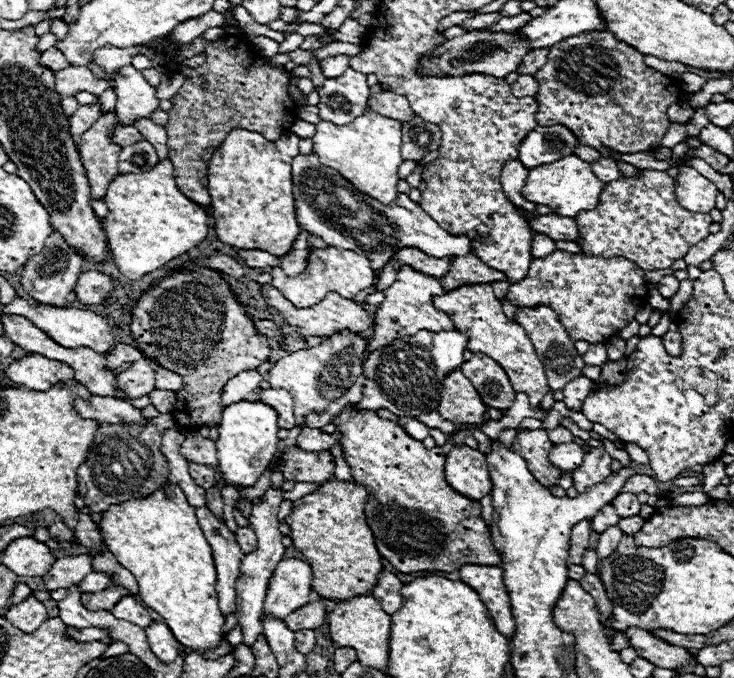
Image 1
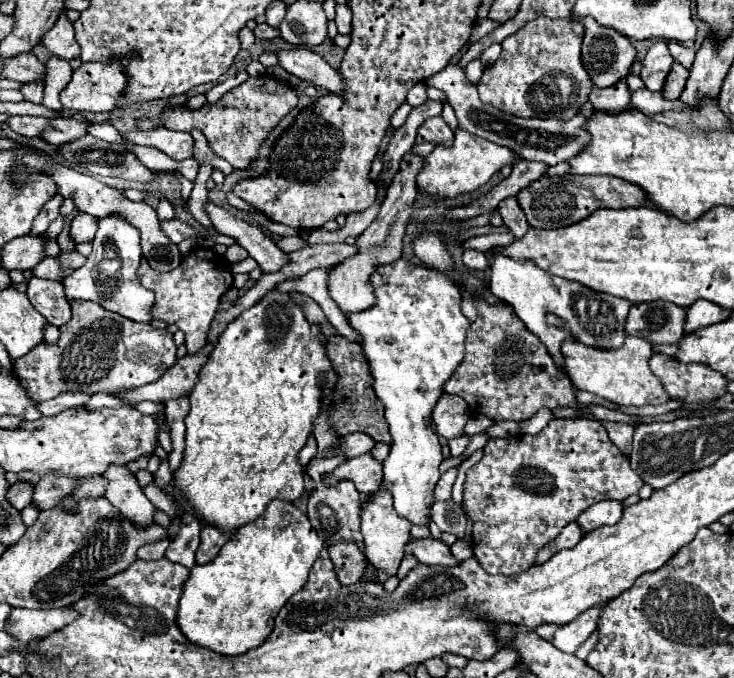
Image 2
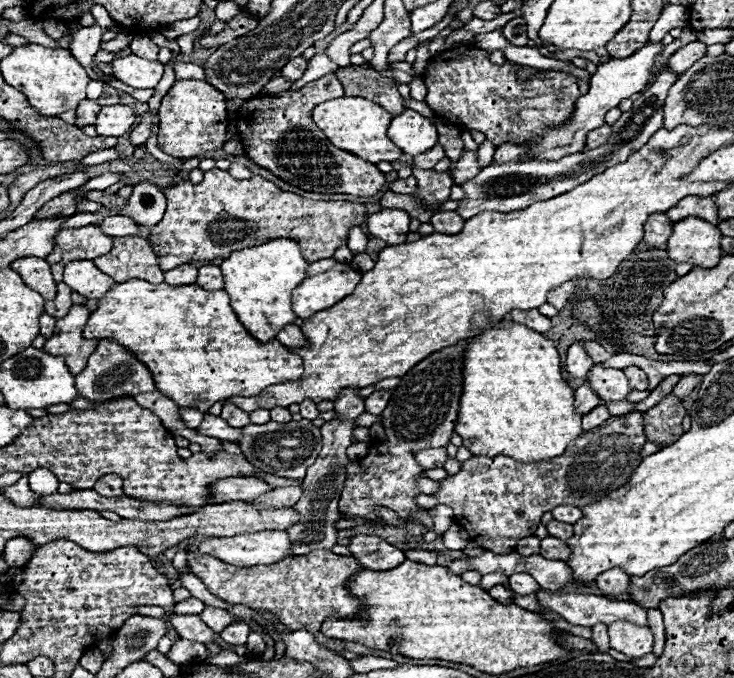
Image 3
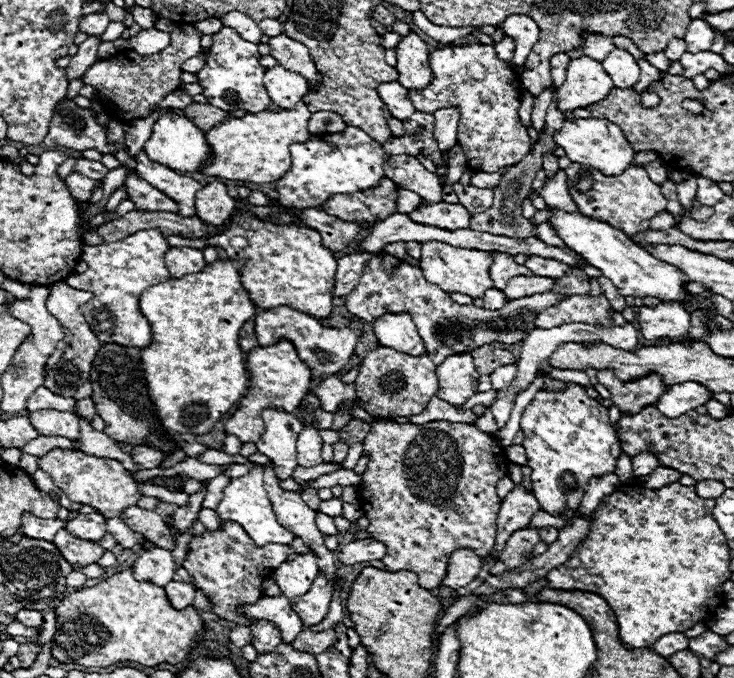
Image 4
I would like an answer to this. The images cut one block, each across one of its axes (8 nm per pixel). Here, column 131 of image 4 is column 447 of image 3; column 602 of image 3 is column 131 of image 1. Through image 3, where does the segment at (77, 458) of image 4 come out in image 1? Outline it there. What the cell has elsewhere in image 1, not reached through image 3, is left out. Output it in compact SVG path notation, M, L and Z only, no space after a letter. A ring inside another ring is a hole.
M160 414L148 424L100 424L90 444L86 462L76 470L78 494L92 512L104 512L110 504L142 498L168 484L168 460L160 452L162 434L176 422L172 414Z

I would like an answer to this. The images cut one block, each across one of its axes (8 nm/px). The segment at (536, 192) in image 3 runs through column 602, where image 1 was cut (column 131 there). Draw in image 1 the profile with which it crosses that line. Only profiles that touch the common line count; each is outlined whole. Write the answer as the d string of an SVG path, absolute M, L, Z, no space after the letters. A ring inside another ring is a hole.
M142 138L132 146L126 146L120 150L120 162L118 172L148 172L148 168L154 168L158 164L158 154L152 148L152 144Z

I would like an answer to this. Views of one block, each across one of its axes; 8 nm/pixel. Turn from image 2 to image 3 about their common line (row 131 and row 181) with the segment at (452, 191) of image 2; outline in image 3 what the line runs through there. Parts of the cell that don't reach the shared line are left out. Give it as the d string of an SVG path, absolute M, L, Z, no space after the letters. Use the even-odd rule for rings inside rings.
M464 152L462 158L454 164L454 172L452 174L454 174L454 182L462 184L462 182L474 178L478 172L480 172L480 166L476 162L476 154Z

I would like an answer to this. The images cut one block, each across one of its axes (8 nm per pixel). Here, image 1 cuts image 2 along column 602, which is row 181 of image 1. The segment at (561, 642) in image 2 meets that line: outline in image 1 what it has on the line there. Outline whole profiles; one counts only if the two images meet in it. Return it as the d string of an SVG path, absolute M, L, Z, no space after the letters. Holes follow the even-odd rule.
M598 158L596 162L590 164L590 168L592 168L592 172L596 174L596 178L598 178L598 180L604 180L604 182L612 182L612 180L620 178L620 174L622 174L622 172L618 170L616 162L610 160L610 158Z

